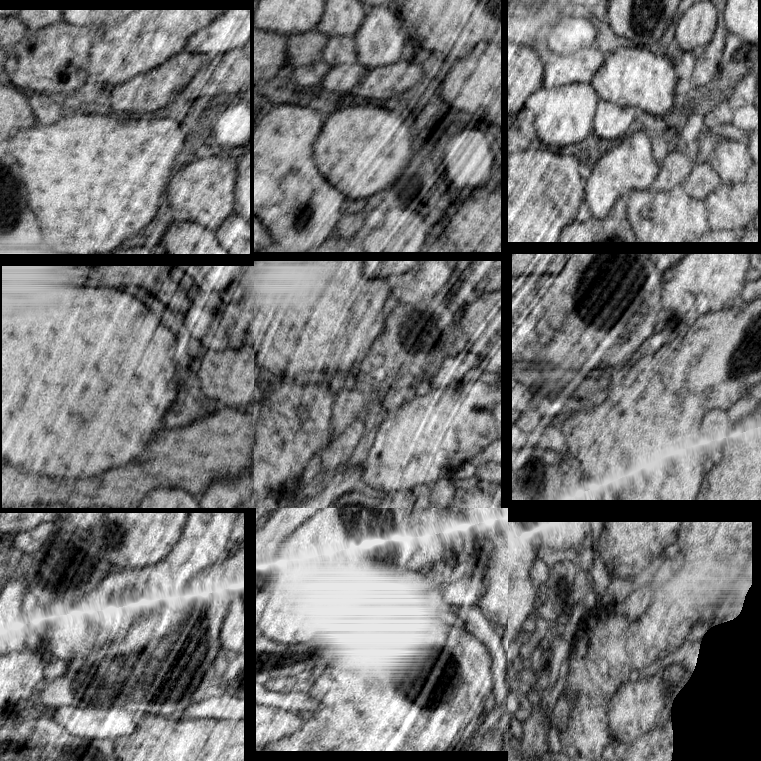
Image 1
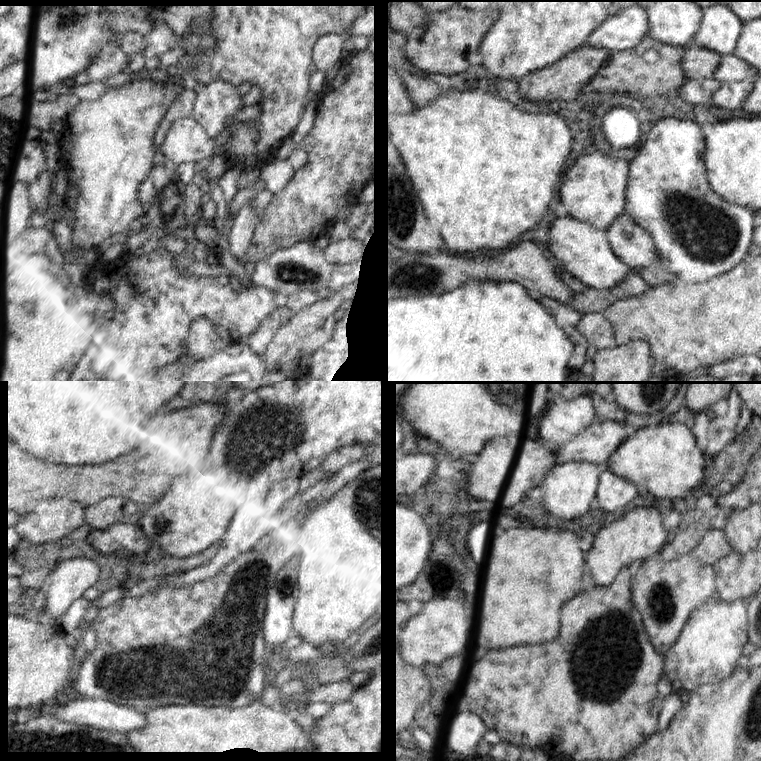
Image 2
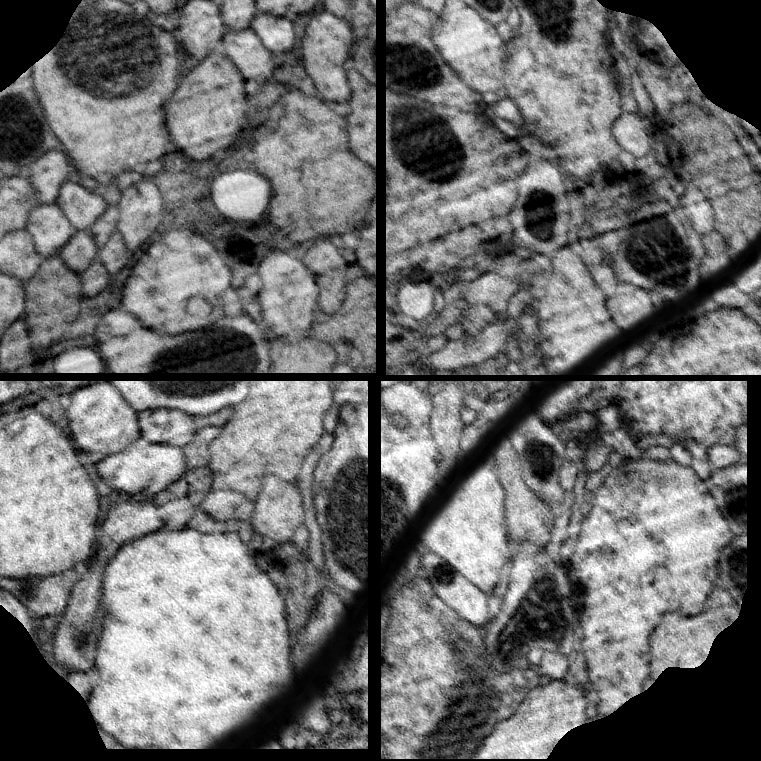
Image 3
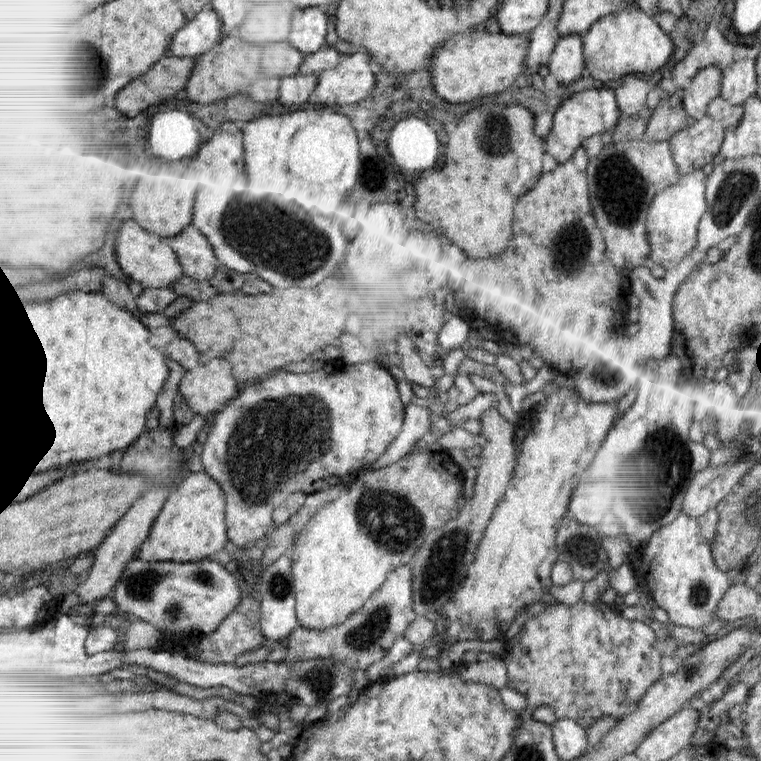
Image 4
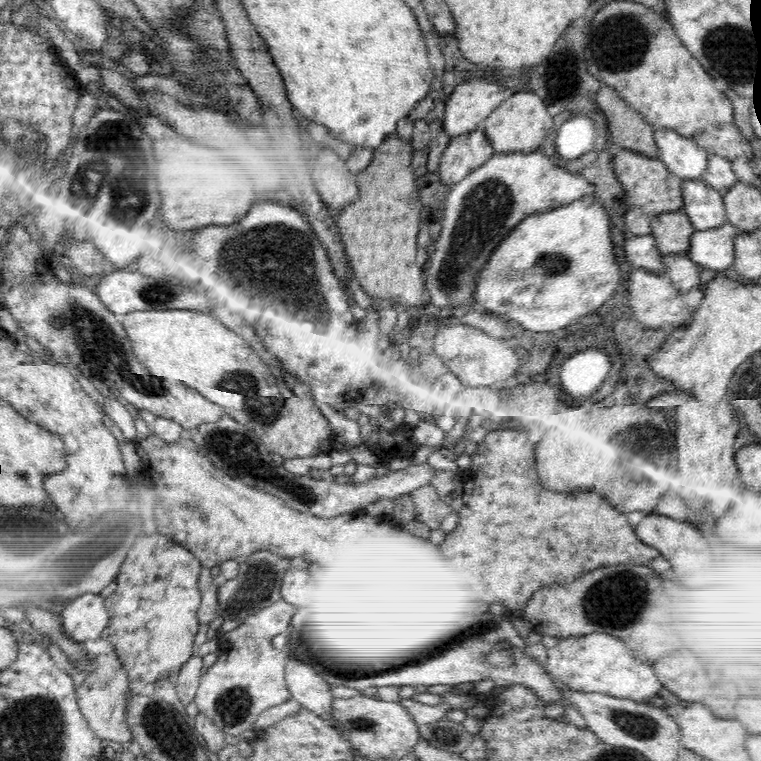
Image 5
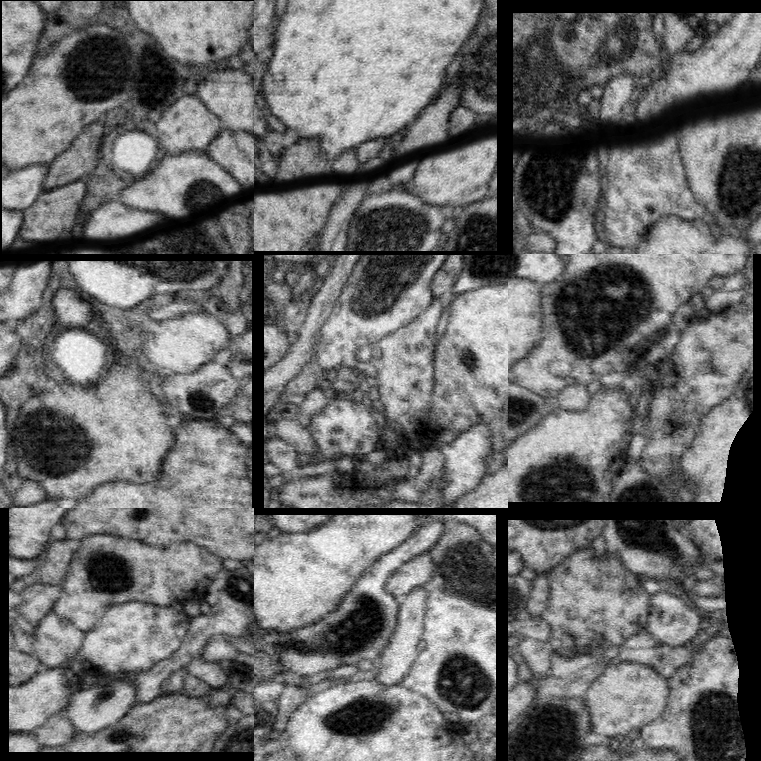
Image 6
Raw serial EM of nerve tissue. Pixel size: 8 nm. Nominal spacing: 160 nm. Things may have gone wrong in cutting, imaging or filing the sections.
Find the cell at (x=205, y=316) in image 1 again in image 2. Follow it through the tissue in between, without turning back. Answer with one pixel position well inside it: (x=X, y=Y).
(x=596, y=328)

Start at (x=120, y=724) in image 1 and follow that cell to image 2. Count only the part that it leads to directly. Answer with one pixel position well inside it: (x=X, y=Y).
(x=90, y=711)

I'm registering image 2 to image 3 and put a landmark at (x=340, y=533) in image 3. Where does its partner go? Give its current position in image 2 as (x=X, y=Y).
(x=243, y=407)

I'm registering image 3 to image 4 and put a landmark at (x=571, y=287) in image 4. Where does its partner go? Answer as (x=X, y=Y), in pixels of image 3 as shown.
(x=453, y=173)

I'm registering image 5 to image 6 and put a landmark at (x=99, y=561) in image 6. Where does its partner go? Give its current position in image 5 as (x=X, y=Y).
(x=629, y=587)

